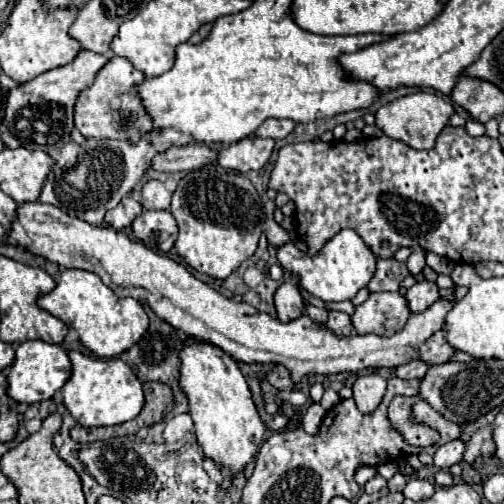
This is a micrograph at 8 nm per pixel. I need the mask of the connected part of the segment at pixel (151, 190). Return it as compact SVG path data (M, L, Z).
M147 180L141 190L141 206L145 210L169 210L171 192L159 180Z

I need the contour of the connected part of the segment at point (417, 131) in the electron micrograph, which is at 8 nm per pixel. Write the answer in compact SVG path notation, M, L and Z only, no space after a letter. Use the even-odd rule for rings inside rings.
M415 92L415 94L397 98L385 106L381 106L375 112L375 126L381 128L385 132L385 136L401 140L415 150L429 150L435 144L439 132L447 126L451 114L453 114L453 106L445 98L431 94L431 92Z

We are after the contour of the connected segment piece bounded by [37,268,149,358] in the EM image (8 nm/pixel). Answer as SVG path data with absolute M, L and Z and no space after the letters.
M61 270L57 286L49 294L39 296L37 304L63 320L69 328L77 330L81 344L99 358L113 358L133 348L149 326L149 318L135 298L115 296L115 292L105 286L99 276L87 270Z

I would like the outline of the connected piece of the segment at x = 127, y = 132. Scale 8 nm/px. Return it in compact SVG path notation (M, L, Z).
M113 56L99 70L93 86L79 94L75 102L75 128L85 138L131 140L131 144L135 144L143 132L151 132L151 128L155 128L151 124L151 116L147 116L147 110L143 108L143 100L139 100L139 94L135 92L135 84L141 84L143 80L143 72L139 72L127 58Z

